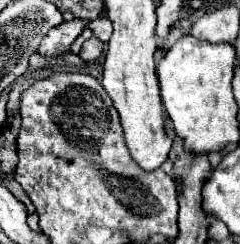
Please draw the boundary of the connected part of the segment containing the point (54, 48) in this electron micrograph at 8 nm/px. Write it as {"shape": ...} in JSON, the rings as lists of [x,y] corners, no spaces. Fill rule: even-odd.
{"shape":[[[73,19],[73,21],[63,21],[59,27],[53,27],[45,39],[39,45],[39,53],[45,57],[59,57],[61,53],[69,51],[71,43],[83,33],[87,25],[87,19]]]}

